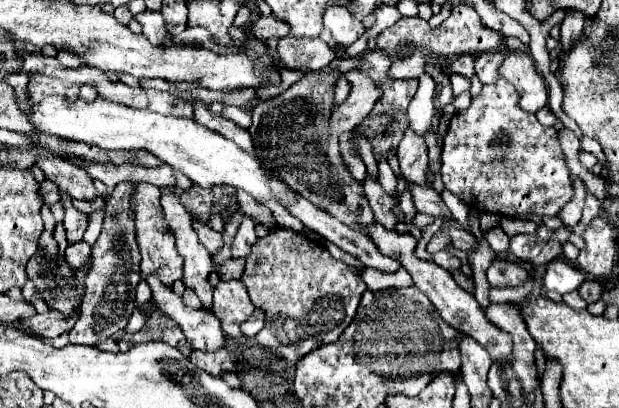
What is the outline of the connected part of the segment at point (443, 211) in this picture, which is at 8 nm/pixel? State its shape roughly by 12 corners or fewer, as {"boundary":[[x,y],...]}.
{"boundary":[[408,185],[418,213],[450,219],[442,197],[428,185]]}

